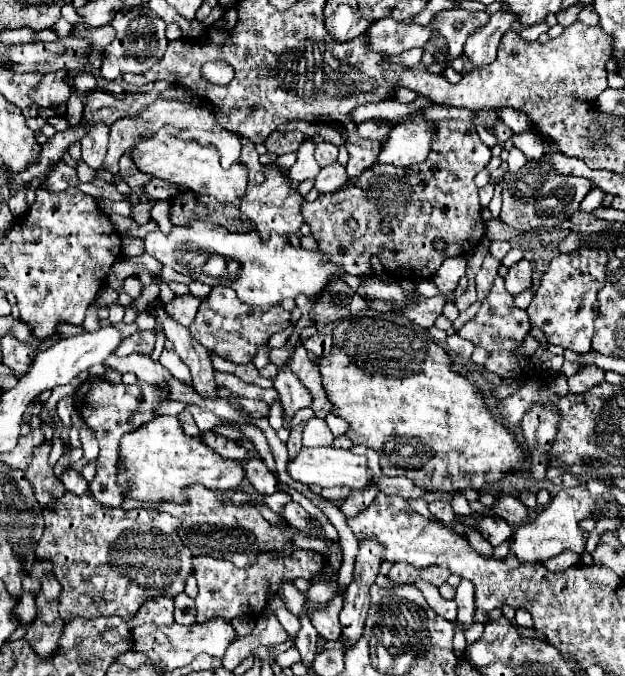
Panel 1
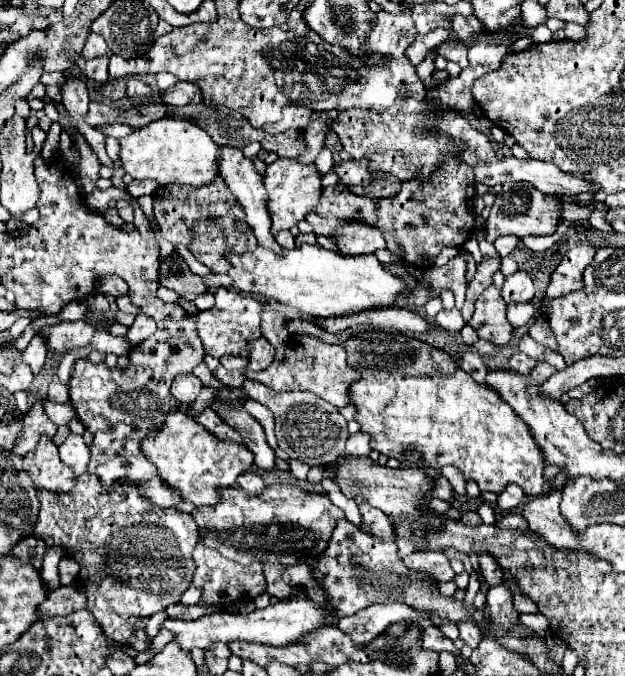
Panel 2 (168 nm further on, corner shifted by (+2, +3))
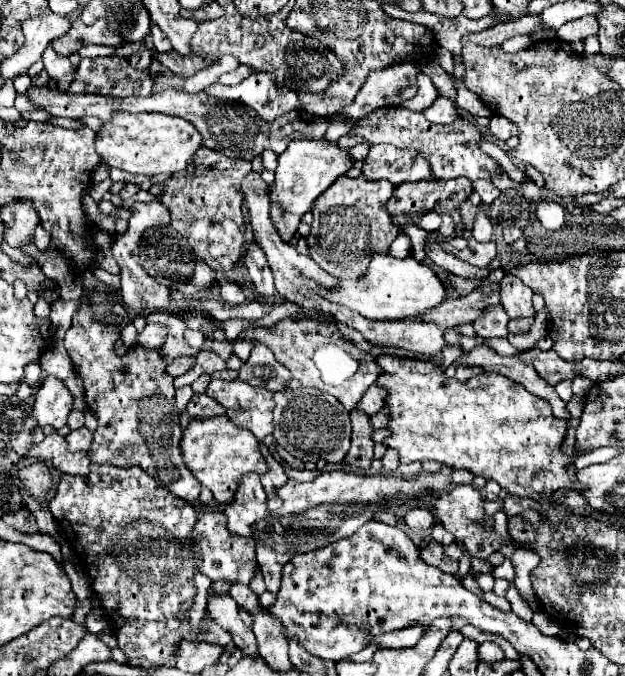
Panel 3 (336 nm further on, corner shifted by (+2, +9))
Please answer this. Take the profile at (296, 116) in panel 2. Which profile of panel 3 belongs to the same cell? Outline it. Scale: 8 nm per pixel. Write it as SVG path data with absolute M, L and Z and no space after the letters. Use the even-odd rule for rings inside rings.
M261 72L251 74L241 84L231 88L221 84L211 84L209 88L205 88L205 94L211 94L215 98L237 100L245 106L251 106L265 122L271 122L287 112L301 110L297 92L289 88L277 88L275 80L269 74L261 74Z

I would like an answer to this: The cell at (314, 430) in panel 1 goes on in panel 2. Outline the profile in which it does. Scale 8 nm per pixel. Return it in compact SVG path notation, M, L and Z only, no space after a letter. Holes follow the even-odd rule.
M247 380L243 388L253 396L257 402L265 404L275 414L275 436L281 450L289 454L289 458L299 460L309 466L325 466L335 462L345 452L345 442L349 438L347 420L339 414L339 410L329 404L327 400L311 394L311 392L275 392L261 382Z

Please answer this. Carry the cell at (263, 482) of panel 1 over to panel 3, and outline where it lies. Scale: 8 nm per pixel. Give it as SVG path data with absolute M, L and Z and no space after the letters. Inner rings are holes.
M245 474L239 482L235 498L225 508L227 528L237 536L251 536L251 524L267 518L267 494L257 474Z

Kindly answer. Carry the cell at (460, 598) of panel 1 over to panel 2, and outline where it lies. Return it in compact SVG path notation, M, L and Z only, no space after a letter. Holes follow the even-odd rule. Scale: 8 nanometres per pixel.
M461 622L459 624L459 630L461 630L461 640L473 650L475 646L479 646L479 640L481 640L481 634L475 630L475 624L471 622Z

